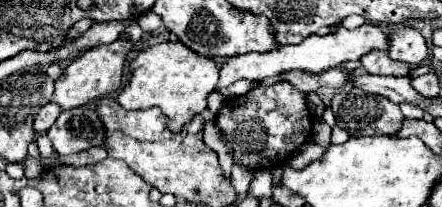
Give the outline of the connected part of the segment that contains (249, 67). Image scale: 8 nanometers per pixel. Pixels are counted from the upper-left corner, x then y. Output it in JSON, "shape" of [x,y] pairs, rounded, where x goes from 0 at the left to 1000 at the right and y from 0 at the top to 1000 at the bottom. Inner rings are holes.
{"shape":[[[826,111],[826,121],[794,140],[794,150],[781,140],[781,130],[767,130],[762,159],[749,159],[749,169],[735,169],[735,179],[704,169],[676,217],[631,217],[622,246],[609,246],[609,256],[559,256],[559,266],[523,275],[495,333],[500,382],[495,382],[491,420],[518,420],[527,391],[541,391],[541,382],[586,391],[586,382],[622,372],[622,362],[658,343],[658,333],[726,353],[726,343],[740,343],[749,324],[781,304],[781,295],[812,295],[817,266],[830,266],[848,237],[876,246],[876,159],[867,159],[853,121]]]}

